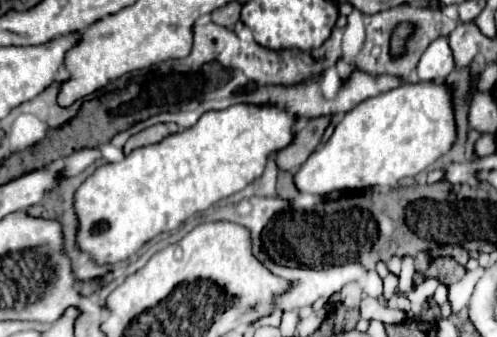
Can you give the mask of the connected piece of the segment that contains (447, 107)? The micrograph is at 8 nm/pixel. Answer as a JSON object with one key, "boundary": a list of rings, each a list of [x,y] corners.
{"boundary":[[[413,83],[401,85],[397,89],[379,93],[361,101],[357,107],[345,113],[337,123],[333,135],[325,145],[315,149],[307,161],[295,171],[293,185],[299,193],[309,195],[329,195],[331,191],[345,189],[367,189],[375,185],[395,187],[403,177],[413,177],[425,167],[433,165],[441,155],[445,155],[457,137],[453,111],[451,111],[451,89],[445,83]]]}

